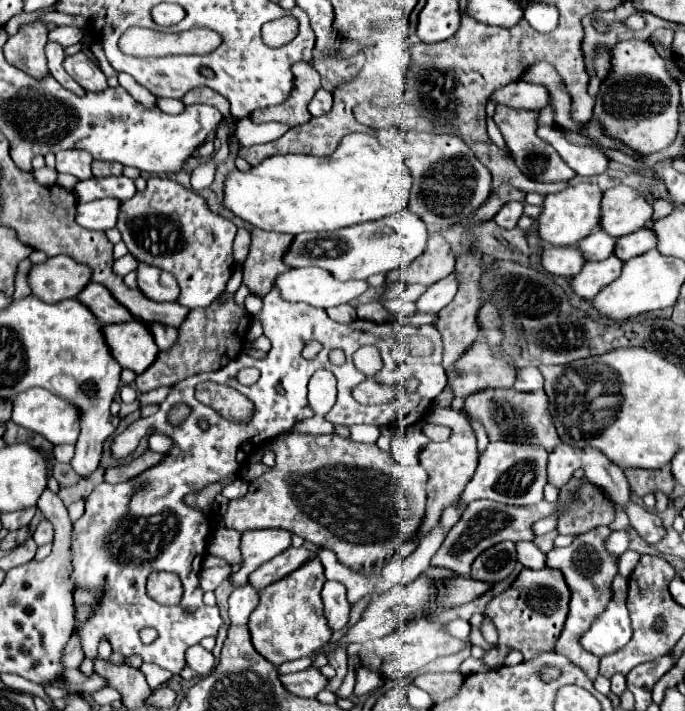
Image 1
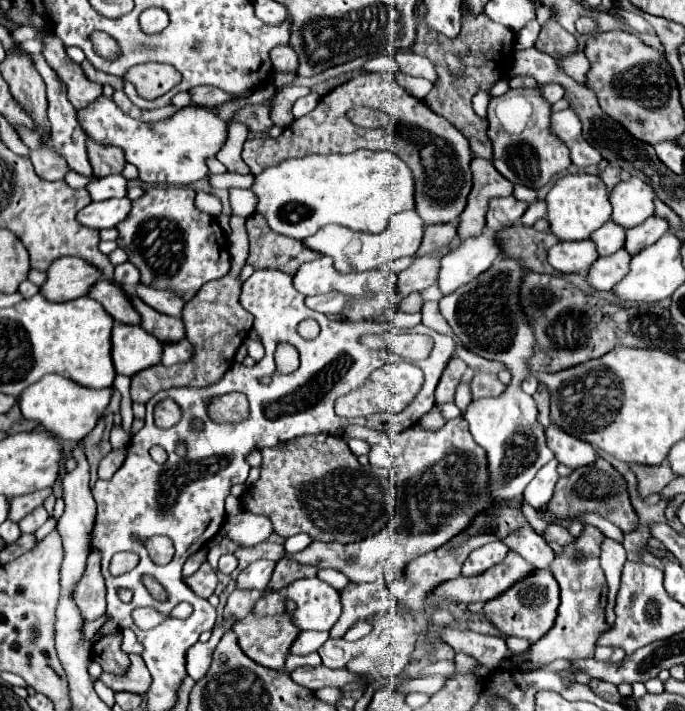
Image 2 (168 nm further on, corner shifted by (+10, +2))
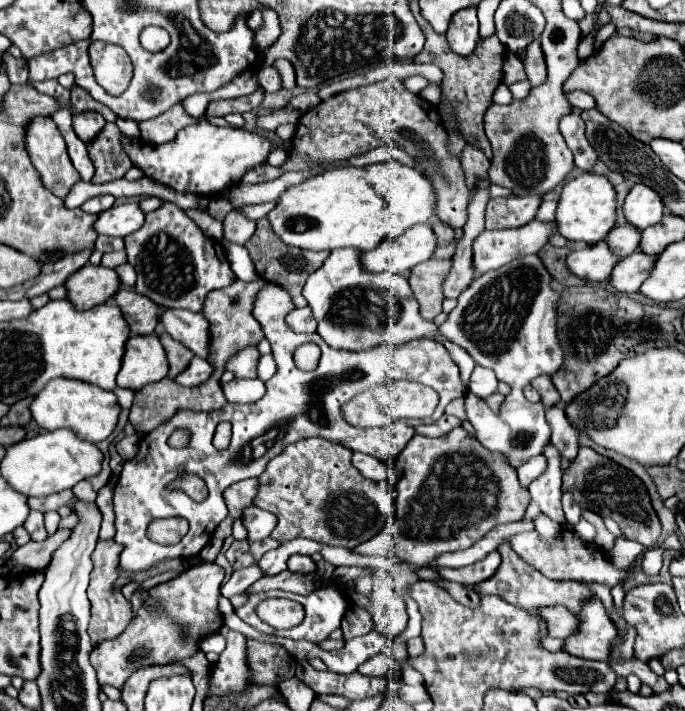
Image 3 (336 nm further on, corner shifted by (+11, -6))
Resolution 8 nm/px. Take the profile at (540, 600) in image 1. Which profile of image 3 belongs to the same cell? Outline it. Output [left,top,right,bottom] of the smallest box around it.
[539,605,577,639]

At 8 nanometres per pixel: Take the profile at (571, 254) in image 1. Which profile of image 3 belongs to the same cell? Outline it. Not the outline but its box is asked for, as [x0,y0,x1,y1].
[567,241,617,281]

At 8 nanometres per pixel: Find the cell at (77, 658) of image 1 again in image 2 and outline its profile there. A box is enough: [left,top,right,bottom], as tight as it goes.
[74,549,106,621]

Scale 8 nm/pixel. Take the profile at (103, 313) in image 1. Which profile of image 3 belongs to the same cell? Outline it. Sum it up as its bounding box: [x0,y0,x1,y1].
[113,287,163,335]

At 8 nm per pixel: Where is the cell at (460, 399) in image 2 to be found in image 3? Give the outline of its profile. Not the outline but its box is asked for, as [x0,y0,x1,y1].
[303,247,475,391]

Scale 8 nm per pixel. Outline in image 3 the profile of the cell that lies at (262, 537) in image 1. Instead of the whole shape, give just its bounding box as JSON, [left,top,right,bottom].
[243,505,277,541]

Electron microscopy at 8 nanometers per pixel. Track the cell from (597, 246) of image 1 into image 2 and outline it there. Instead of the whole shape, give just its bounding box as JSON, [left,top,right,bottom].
[592,221,626,255]

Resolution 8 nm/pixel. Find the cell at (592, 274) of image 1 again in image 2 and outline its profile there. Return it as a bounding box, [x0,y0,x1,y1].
[588,249,632,291]

